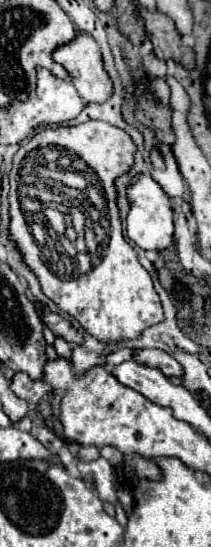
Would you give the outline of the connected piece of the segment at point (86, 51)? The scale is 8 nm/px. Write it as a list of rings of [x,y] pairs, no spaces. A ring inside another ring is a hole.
[[[78,32],[74,40],[56,48],[52,58],[66,68],[72,84],[86,102],[106,102],[110,98],[112,82],[102,68],[100,48],[88,32]]]

